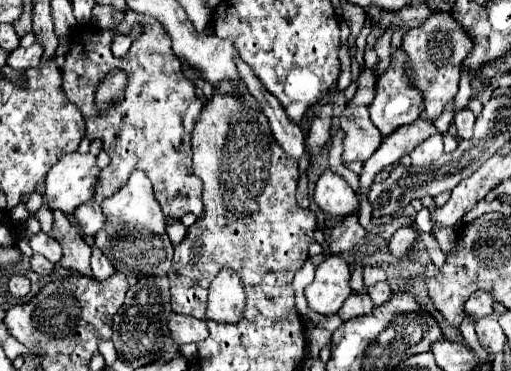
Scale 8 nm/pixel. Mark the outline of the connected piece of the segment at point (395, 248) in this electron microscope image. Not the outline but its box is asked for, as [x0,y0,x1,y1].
[389,226,415,258]

